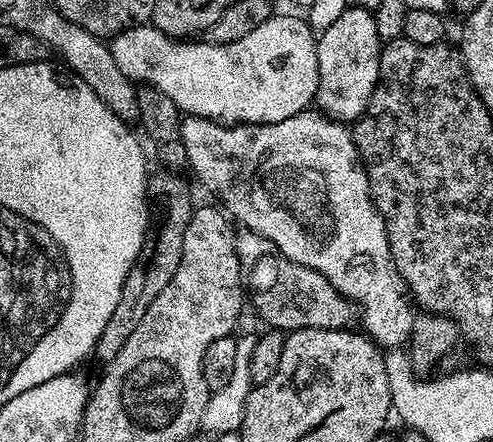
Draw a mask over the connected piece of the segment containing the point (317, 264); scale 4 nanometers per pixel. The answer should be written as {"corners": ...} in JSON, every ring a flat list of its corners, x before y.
{"corners":[[306,109,295,117,287,117,287,121,275,121,274,123,243,123,240,125,226,125,219,123,215,119,201,119,198,115,191,115,181,120,181,140,187,149,188,170,193,170,197,174,197,179,209,191,214,191,222,199,224,210,242,228,256,231,265,238,269,238,283,254,291,261,299,265,309,266,317,270,344,295,349,302,359,308,359,323,363,328,364,334,372,339,374,344,382,348,397,347,408,344,409,334,413,328,413,316,415,314,415,304,409,294,409,286,403,281,403,277,395,270,395,261,391,257,391,249,387,241,387,229,379,209,374,205,369,188,369,178,365,172,365,167,361,164,361,158,357,152,357,146,353,140,353,132,344,122,331,119,327,115,321,114,316,109]]}

